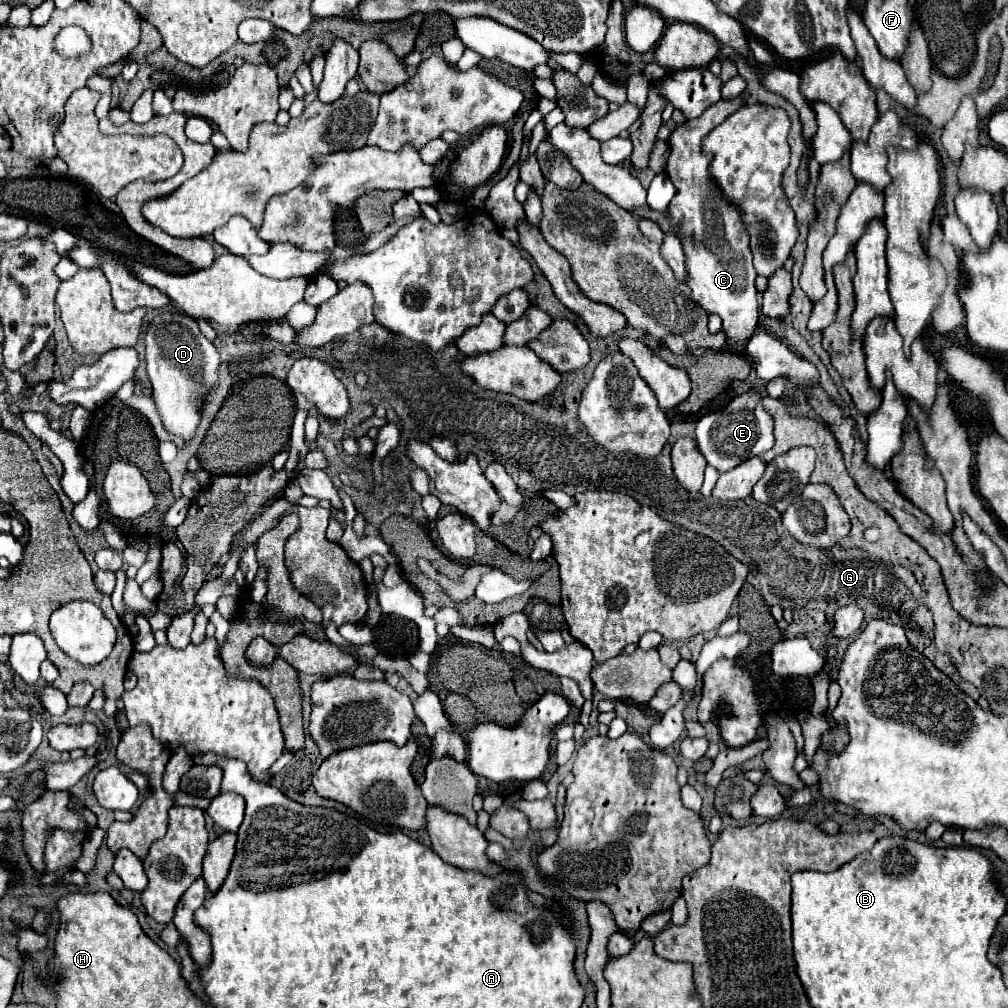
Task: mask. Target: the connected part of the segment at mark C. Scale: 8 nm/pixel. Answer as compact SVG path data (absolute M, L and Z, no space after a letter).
M740 98L720 100L698 118L674 128L668 140L670 156L666 164L666 174L676 186L676 196L666 212L676 226L686 256L686 286L692 290L692 298L706 312L714 312L722 318L722 330L726 332L730 344L744 342L758 324L760 308L754 288L756 270L752 268L748 234L740 222L740 212L726 204L720 190L708 180L708 164L712 158L700 150L700 142L714 126L724 122L726 116L736 112L742 104L744 102Z

